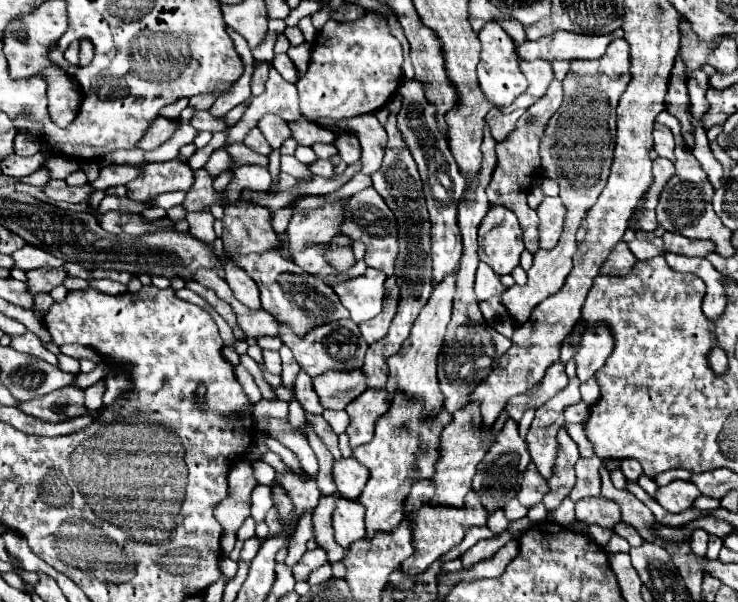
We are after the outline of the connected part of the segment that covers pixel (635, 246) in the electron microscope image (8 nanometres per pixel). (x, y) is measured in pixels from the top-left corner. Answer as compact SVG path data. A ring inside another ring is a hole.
M653 238L653 240L633 240L629 242L629 248L631 252L635 254L637 260L649 260L653 256L661 256L665 254L663 250L663 240L661 238Z

